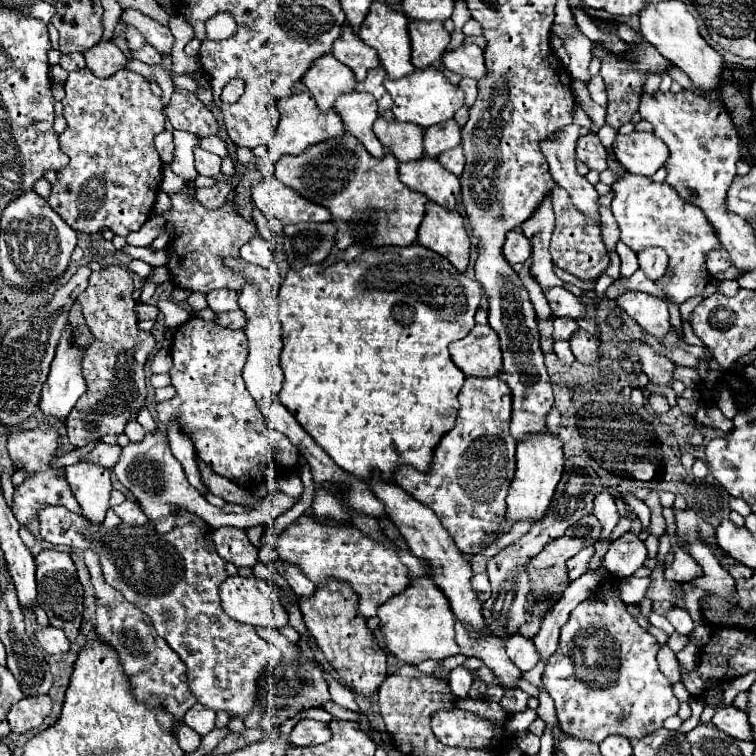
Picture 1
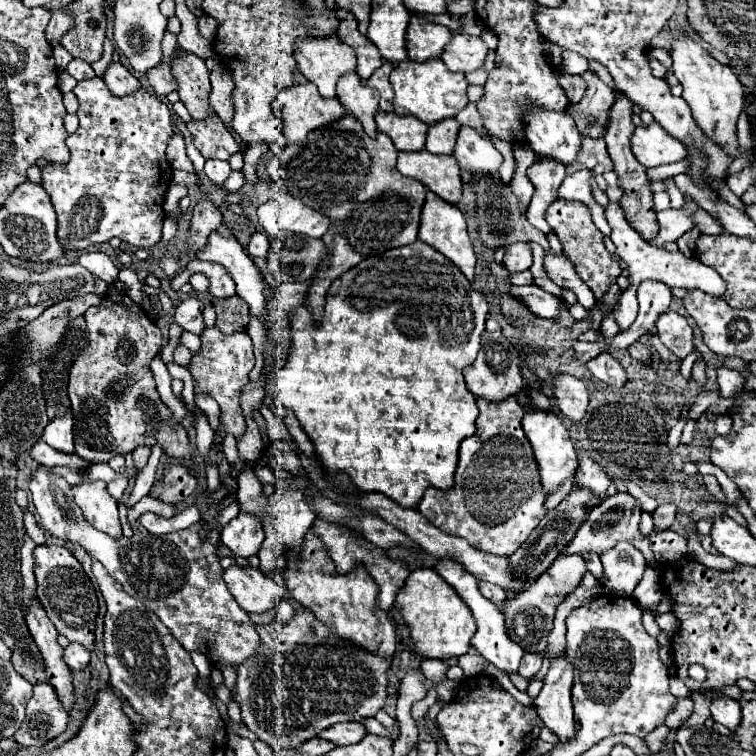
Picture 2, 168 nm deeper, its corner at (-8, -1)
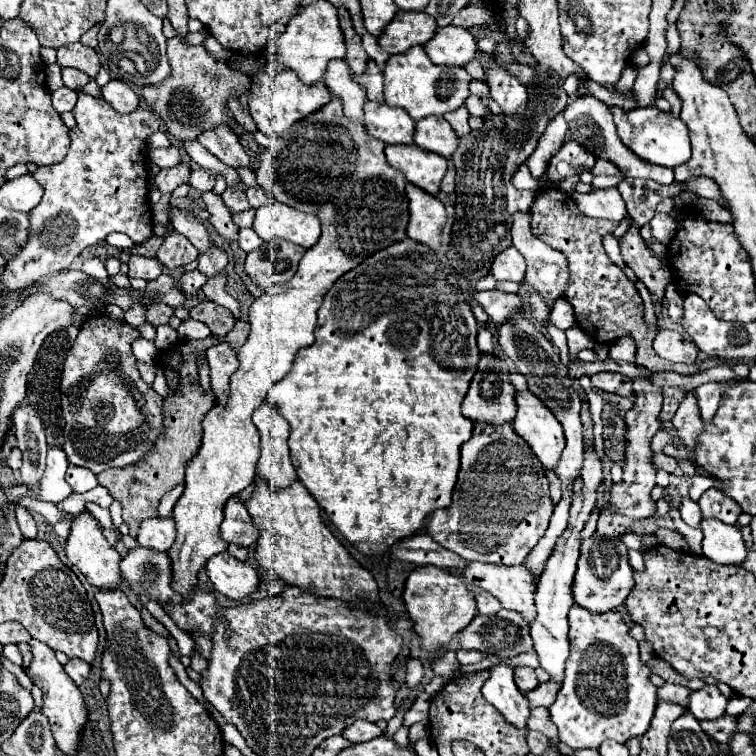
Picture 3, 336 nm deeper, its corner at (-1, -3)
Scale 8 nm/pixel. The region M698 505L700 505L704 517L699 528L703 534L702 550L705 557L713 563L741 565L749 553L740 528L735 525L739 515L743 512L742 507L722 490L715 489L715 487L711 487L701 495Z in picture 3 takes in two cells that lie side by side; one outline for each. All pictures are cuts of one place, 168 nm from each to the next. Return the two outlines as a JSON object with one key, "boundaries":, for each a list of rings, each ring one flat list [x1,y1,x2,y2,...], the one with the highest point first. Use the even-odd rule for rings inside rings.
{"boundaries":[[[715,487,701,495,698,505,704,518,719,519,728,525,735,525,743,512,742,507,734,499]],[[703,518,702,550,707,559,718,564,741,565,749,550,744,543,740,528,728,525,719,519]]]}

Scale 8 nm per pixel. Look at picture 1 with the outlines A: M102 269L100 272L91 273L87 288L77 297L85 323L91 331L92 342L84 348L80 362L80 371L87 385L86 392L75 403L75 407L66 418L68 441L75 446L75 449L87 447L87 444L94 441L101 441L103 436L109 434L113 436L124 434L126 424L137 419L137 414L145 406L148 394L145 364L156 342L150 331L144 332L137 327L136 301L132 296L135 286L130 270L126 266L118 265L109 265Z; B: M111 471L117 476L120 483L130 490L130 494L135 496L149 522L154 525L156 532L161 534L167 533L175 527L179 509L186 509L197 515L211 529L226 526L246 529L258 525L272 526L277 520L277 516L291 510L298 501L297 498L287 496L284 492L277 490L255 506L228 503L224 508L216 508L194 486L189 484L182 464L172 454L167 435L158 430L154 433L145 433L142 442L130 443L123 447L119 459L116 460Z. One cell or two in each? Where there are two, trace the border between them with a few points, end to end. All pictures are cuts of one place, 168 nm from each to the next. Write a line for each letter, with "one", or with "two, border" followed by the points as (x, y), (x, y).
A: one
B: one

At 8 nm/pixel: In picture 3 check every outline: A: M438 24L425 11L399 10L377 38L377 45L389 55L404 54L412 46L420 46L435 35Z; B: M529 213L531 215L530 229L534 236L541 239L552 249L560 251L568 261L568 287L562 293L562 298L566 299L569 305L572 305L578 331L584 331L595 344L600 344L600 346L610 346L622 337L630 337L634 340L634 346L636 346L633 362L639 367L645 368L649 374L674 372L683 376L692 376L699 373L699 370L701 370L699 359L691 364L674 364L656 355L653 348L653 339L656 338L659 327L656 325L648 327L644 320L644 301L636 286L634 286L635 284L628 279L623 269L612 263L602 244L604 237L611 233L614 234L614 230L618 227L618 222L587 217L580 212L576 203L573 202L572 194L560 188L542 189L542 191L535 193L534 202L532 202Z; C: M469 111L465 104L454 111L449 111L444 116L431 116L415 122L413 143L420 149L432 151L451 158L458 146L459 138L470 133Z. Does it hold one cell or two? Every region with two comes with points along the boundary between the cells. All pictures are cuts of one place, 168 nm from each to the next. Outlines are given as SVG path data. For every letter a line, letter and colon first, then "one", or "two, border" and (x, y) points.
A: one
B: one
C: two, border (443, 116), (451, 127), (458, 138)

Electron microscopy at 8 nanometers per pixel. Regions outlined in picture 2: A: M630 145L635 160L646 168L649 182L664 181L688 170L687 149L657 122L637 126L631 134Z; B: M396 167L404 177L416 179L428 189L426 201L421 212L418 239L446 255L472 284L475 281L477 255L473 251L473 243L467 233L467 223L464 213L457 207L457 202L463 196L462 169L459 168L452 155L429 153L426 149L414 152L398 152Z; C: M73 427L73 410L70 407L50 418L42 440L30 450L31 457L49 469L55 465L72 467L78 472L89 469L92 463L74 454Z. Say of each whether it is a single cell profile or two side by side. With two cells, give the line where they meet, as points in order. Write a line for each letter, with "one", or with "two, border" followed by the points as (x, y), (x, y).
A: two, border (685, 159), (682, 158), (675, 162), (646, 168)
B: two, border (428, 191), (431, 190), (448, 202), (455, 204)
C: two, border (41, 440), (44, 440), (50, 446), (60, 451), (73, 453)

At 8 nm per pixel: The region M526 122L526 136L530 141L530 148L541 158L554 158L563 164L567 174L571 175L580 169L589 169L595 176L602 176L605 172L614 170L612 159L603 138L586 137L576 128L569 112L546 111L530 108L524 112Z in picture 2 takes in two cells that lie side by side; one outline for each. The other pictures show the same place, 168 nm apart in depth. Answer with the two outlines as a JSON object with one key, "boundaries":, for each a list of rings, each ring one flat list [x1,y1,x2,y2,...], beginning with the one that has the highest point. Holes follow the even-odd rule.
{"boundaries":[[[530,108,524,112,530,148,541,158,554,158,564,168,576,164,582,136,569,112]],[[582,136,582,146,577,154,576,164,569,166,566,170,567,174,571,175,580,169,589,169,595,176,602,176,605,172,614,170,603,138]]]}

